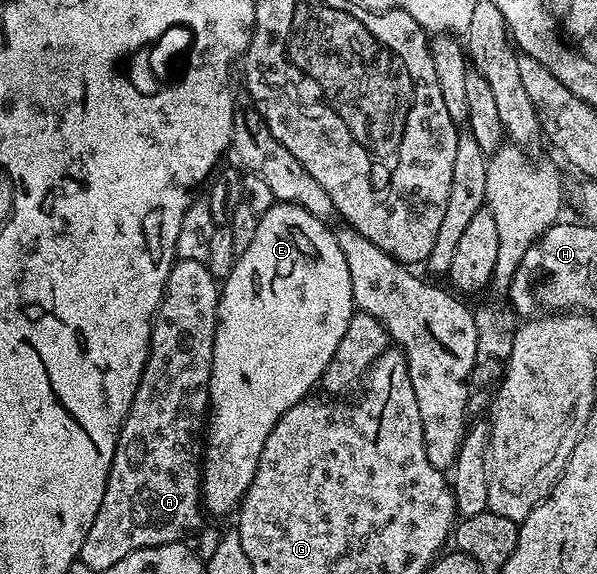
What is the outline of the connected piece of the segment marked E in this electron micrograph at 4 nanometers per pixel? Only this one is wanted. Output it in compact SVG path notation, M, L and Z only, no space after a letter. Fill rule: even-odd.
M276 202L270 207L265 214L258 217L258 228L254 232L254 240L250 240L250 248L246 248L246 252L237 254L233 264L232 271L223 279L222 293L220 296L220 303L218 304L218 312L216 313L216 335L214 336L214 356L212 357L212 371L210 372L210 388L208 389L208 417L206 419L206 437L204 439L204 452L202 455L202 473L200 476L200 497L202 499L202 506L205 511L208 510L212 514L228 514L239 507L240 502L244 498L244 494L250 488L250 484L254 480L254 472L258 468L258 460L262 456L262 448L266 448L266 436L270 436L270 432L274 432L274 424L278 424L278 420L282 420L282 416L286 412L290 412L290 408L294 408L294 404L298 404L303 398L309 397L313 393L312 390L317 389L318 383L324 377L324 369L330 364L330 360L334 356L334 352L338 352L338 343L341 342L342 336L346 333L346 324L350 324L352 315L354 313L354 303L352 300L352 289L350 288L350 268L346 268L346 256L342 256L342 248L338 248L338 240L335 233L320 222L314 216L310 216L310 212L306 212L306 208L295 206L289 202Z

